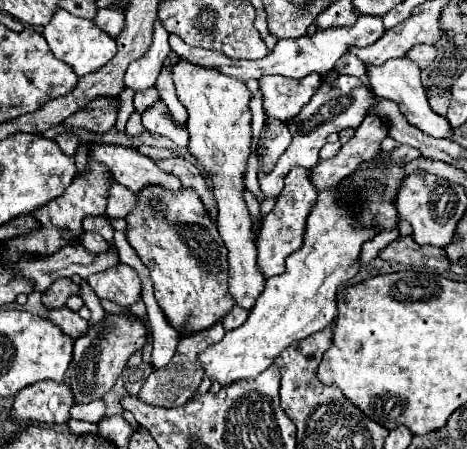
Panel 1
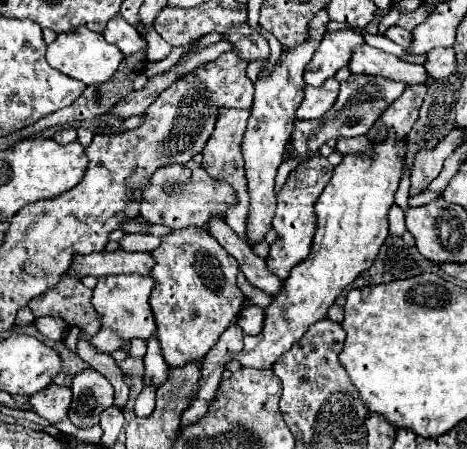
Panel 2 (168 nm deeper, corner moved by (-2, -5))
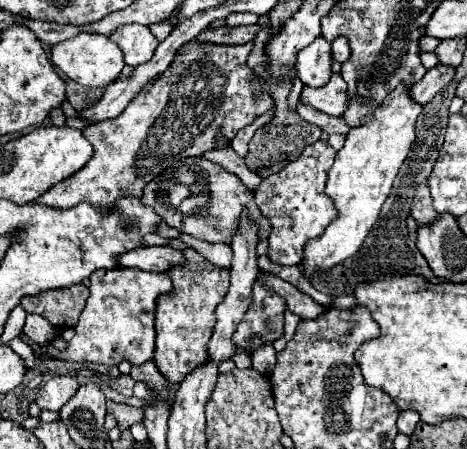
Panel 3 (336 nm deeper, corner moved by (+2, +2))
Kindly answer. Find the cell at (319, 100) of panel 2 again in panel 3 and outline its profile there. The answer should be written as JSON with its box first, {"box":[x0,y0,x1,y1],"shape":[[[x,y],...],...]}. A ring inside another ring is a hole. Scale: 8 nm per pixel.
{"box":[302,74,348,116],"shape":[[[332,74],[330,82],[322,88],[302,88],[302,100],[304,104],[330,114],[330,116],[342,116],[348,108],[348,94],[346,94],[346,82],[340,74]]]}

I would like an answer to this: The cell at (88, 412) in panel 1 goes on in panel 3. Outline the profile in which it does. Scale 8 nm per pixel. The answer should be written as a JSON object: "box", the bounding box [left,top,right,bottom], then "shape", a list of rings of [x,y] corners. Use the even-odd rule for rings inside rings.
{"box":[108,400,144,428],"shape":[[[108,400],[108,410],[116,416],[118,426],[130,428],[132,424],[144,422],[144,410],[142,408],[134,408],[134,406],[128,406],[128,404],[118,404],[118,402]]]}

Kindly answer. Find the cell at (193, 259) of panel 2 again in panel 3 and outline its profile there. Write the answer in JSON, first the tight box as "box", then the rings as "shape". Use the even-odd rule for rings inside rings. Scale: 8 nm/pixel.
{"box":[154,248,228,384],"shape":[[[192,248],[184,250],[184,256],[188,256],[188,264],[184,268],[172,268],[172,272],[168,272],[168,276],[172,278],[172,284],[174,284],[174,292],[170,292],[168,296],[162,296],[158,300],[158,308],[156,308],[154,364],[158,366],[158,370],[162,372],[162,376],[170,384],[180,384],[194,368],[208,362],[208,358],[210,358],[208,356],[208,340],[212,338],[212,332],[214,332],[214,326],[216,326],[216,314],[214,312],[216,312],[216,306],[220,304],[220,300],[226,296],[226,290],[228,290],[228,270],[208,264]]]}

